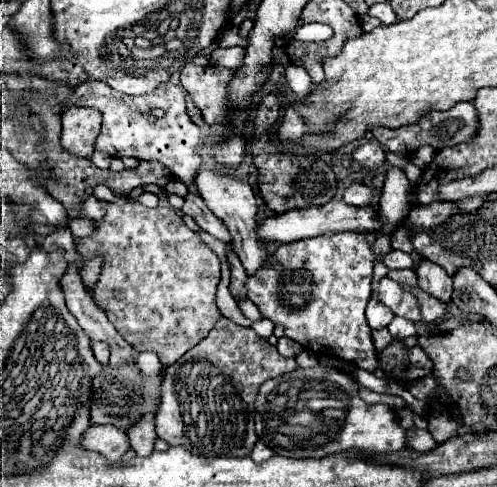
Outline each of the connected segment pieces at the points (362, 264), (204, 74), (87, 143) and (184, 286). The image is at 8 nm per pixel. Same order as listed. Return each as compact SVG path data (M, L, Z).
M347 231L317 235L281 245L271 257L269 265L265 265L261 271L257 271L257 275L247 279L249 299L259 307L263 317L285 327L285 337L305 345L305 349L311 347L311 351L317 355L327 355L331 351L331 357L357 363L359 369L373 373L379 367L379 361L371 341L371 329L365 319L365 305L371 295L373 265L377 261L377 253L373 251L375 239L377 233Z
M185 65L181 71L181 85L191 95L193 103L199 107L201 117L207 125L211 125L215 131L225 119L227 105L225 105L225 87L229 85L229 79L233 77L233 71L215 71L211 65L197 67L197 65Z
M71 107L63 113L61 145L77 157L89 157L101 129L101 111L93 107Z
M103 203L105 207L105 217L95 221L95 233L91 237L85 237L85 239L75 239L75 247L77 247L77 253L81 257L101 257L103 259L103 269L101 269L101 275L95 283L95 293L93 293L93 301L95 305L105 311L107 319L113 323L113 327L119 331L119 335L137 351L157 351L163 367L169 367L173 365L179 357L183 357L195 343L203 341L209 331L213 329L213 325L217 323L217 319L221 317L217 305L215 305L215 291L217 291L217 285L219 285L219 279L221 279L221 263L217 259L217 255L183 223L183 219L171 209L171 207L155 207L155 209L149 209L149 207L143 207L141 203Z

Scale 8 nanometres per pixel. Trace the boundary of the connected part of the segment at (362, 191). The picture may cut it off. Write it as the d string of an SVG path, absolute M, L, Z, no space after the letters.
M353 183L343 193L343 201L349 205L357 205L357 207L371 205L371 199L373 199L373 187L369 187L369 185Z

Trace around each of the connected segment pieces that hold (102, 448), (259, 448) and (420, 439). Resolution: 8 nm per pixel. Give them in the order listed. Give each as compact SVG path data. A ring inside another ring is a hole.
M91 425L81 435L81 445L83 445L83 449L97 451L109 463L117 463L121 459L121 455L131 447L127 433L119 431L113 425Z
M261 441L253 447L253 451L251 451L251 459L255 461L255 463L263 463L265 459L269 459L273 453L271 453L271 449L267 447L267 445L263 445Z
M411 427L411 429L407 429L405 437L407 437L407 445L413 447L415 451L431 451L431 449L435 449L435 439L425 429Z

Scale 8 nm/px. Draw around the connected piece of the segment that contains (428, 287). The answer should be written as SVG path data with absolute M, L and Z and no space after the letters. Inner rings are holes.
M421 259L417 263L417 287L423 289L425 293L441 299L443 303L451 301L451 293L453 293L453 279L445 273L445 269L441 269L439 265L435 265L433 261Z

